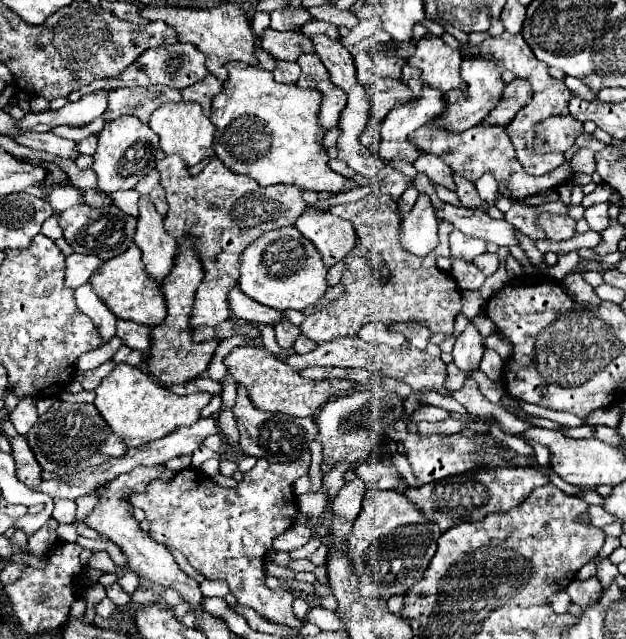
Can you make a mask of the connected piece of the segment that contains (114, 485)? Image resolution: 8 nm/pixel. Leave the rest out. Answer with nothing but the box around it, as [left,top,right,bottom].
[87,465,203,609]

